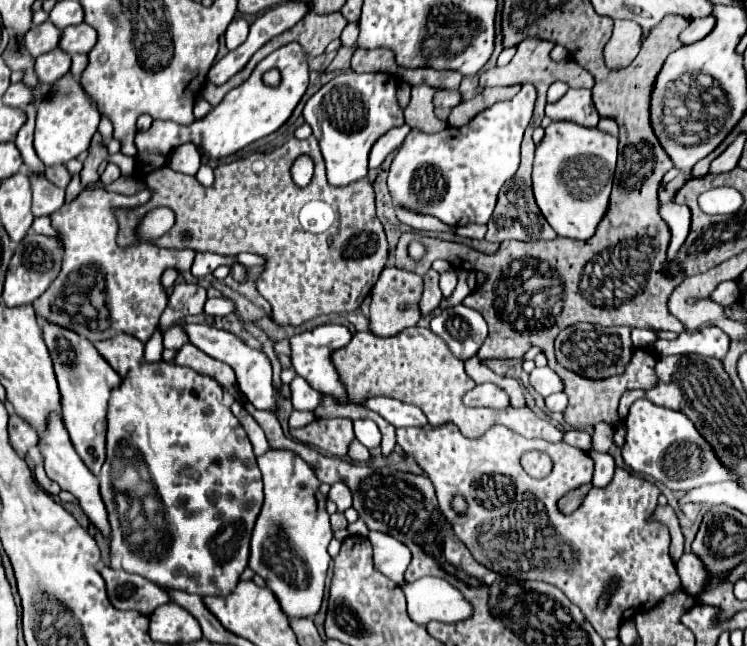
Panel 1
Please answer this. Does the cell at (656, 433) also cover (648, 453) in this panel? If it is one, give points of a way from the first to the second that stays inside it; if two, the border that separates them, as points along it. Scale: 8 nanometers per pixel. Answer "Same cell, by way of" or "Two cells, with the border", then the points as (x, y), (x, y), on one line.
Same cell, by way of (651, 443)

